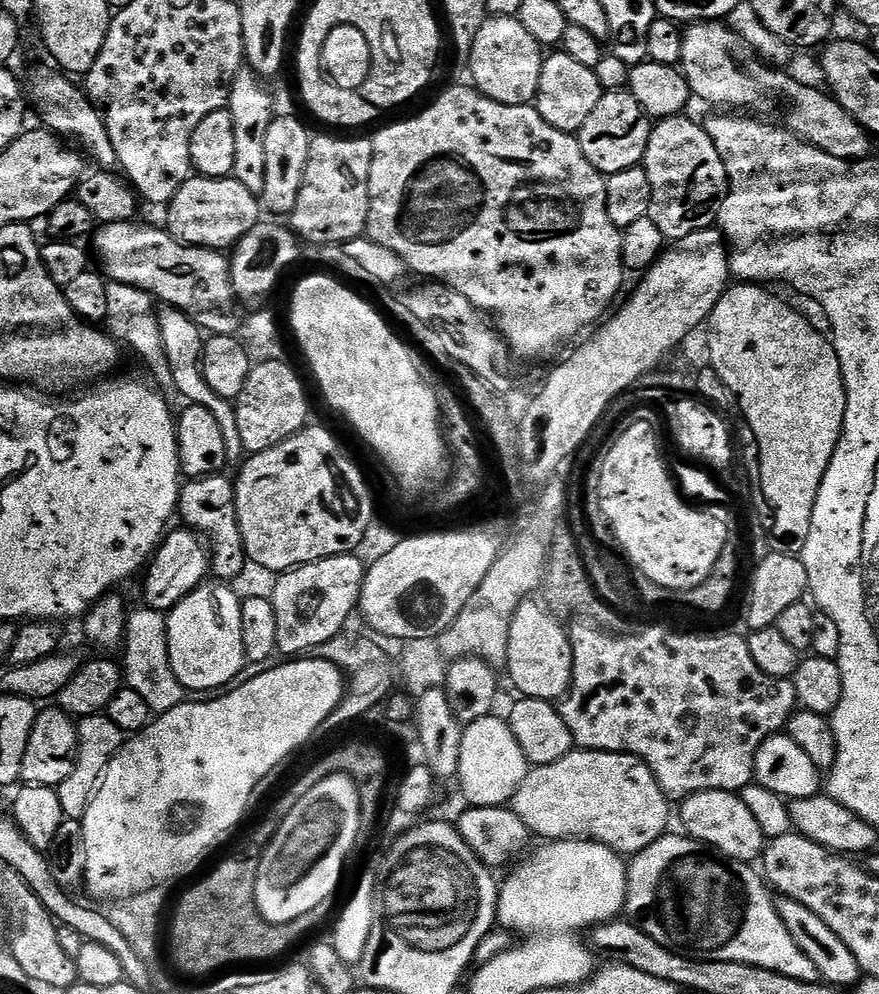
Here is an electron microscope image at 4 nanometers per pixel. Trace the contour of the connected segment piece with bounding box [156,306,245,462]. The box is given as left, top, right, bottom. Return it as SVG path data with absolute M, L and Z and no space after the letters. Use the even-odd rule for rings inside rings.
M161 307L156 312L156 318L158 329L161 330L162 348L174 376L175 391L184 395L188 404L206 406L206 410L214 414L214 422L218 422L218 430L222 430L222 442L226 442L229 461L239 461L245 455L245 451L242 446L242 437L238 435L238 418L233 401L223 400L221 396L214 394L214 390L210 390L210 385L206 383L206 378L202 374L200 363L204 353L205 333L187 314L177 308Z

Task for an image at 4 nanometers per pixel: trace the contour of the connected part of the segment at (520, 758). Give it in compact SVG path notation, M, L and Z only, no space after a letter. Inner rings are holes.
M496 714L480 717L473 724L467 725L462 738L460 751L460 770L458 781L464 791L467 803L474 808L507 805L512 796L522 786L529 770L526 754L518 746L518 738L510 730L507 719L496 717Z

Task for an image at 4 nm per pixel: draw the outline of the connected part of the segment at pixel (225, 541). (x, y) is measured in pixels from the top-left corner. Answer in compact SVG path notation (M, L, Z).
M228 474L203 476L200 480L188 480L180 489L180 507L178 516L193 532L200 533L201 537L210 545L210 572L217 581L235 581L238 574L242 574L242 566L245 562L244 543L238 526L238 514L236 513L236 485L233 477Z

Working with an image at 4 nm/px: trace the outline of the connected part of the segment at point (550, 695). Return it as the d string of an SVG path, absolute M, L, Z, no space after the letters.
M539 599L521 601L510 624L508 676L521 697L559 702L572 686L572 642L565 625Z

